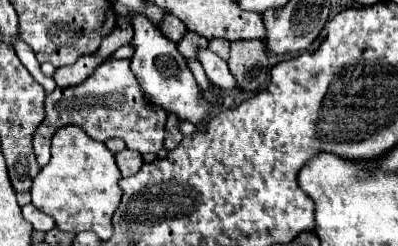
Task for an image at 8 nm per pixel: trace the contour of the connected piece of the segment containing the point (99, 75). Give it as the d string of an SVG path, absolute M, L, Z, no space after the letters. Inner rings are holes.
M131 58L109 60L93 72L91 78L81 86L73 88L55 88L53 94L45 100L45 122L37 128L33 136L33 148L37 154L37 164L45 166L49 162L49 146L53 134L63 126L79 126L89 138L105 142L109 138L123 138L129 150L139 154L153 152L157 154L163 148L165 138L165 110L147 102L137 78L129 68Z

